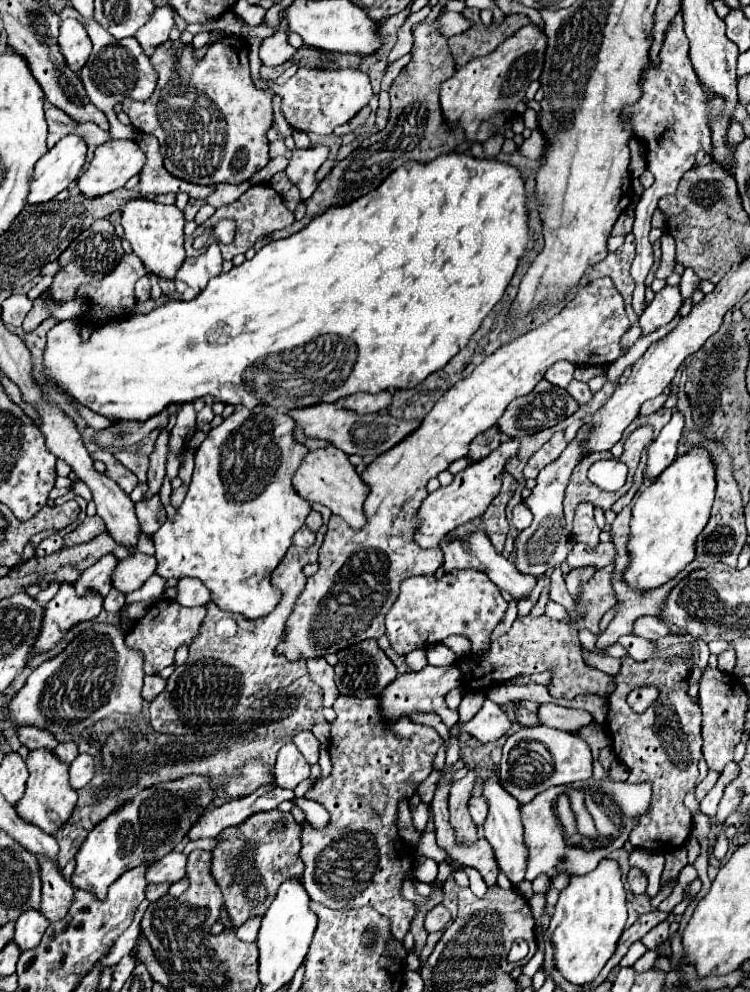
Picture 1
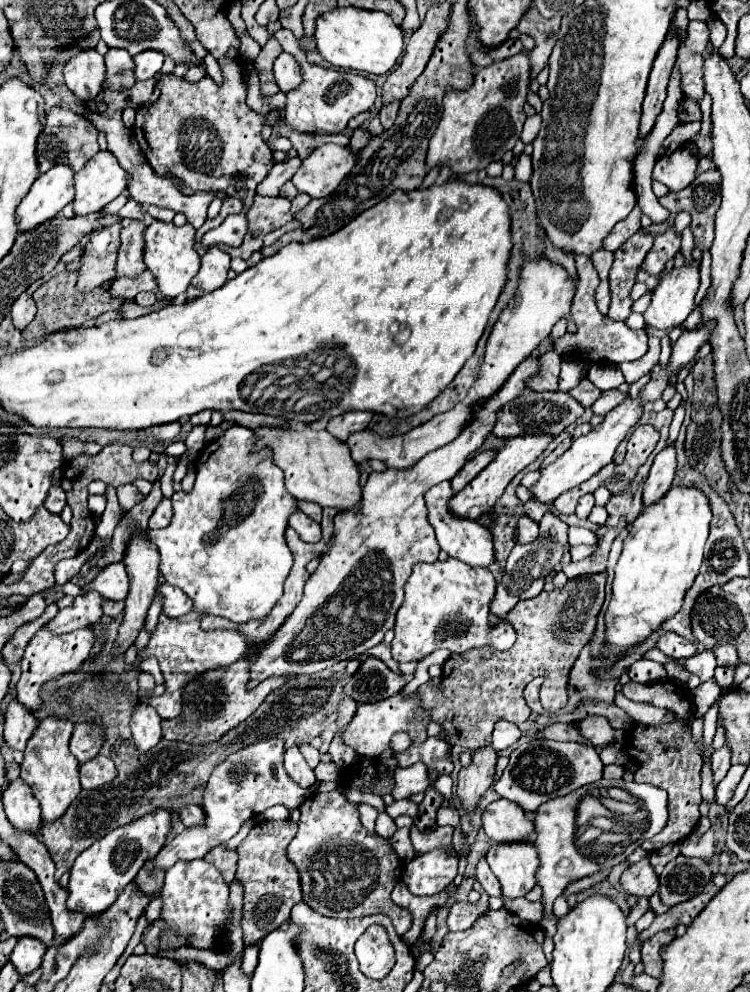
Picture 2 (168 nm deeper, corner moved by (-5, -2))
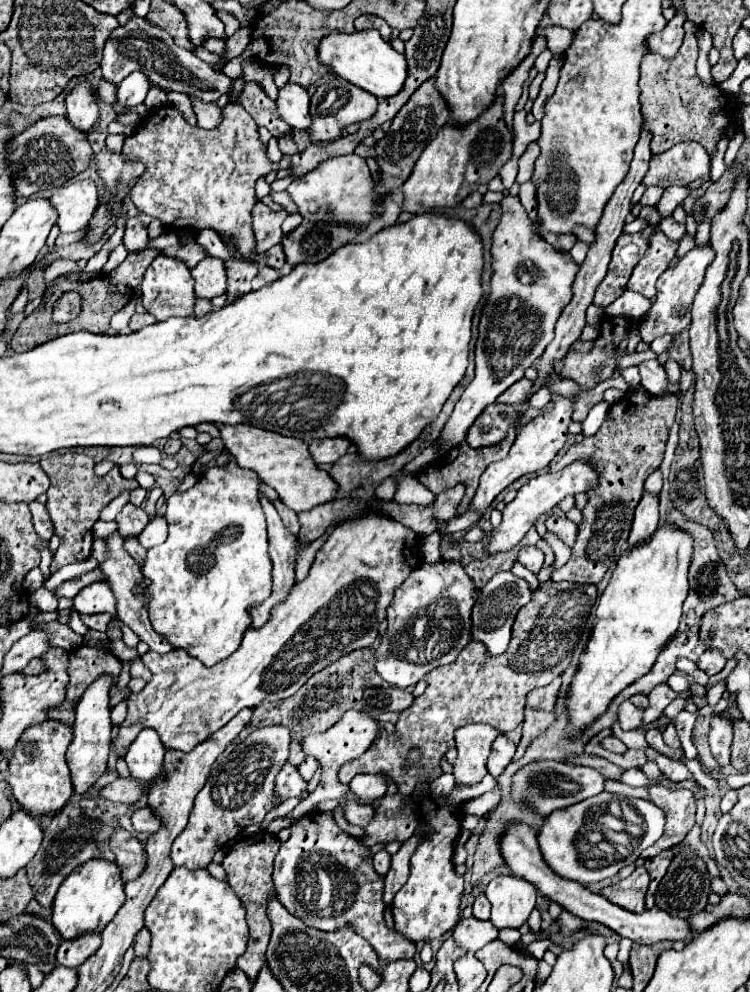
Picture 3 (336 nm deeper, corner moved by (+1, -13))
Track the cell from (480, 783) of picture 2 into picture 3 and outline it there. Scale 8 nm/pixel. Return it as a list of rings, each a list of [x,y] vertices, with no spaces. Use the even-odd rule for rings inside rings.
[[[465,725],[455,731],[459,755],[453,763],[453,775],[457,787],[469,787],[487,775],[487,757],[497,735],[491,725]]]

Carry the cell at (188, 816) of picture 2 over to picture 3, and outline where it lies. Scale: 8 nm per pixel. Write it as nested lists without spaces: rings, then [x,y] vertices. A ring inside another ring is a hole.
[[[137,809],[133,813],[133,827],[135,831],[147,831],[147,833],[153,833],[153,831],[159,831],[159,827],[163,827],[163,821],[149,809]]]

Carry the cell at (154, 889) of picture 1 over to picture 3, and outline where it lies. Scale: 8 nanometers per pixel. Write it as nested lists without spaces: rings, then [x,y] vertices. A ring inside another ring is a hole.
[[[115,829],[113,837],[111,837],[111,849],[117,855],[117,865],[123,871],[123,879],[131,881],[137,879],[143,873],[145,861],[147,861],[147,853],[143,849],[143,845],[125,829]]]

